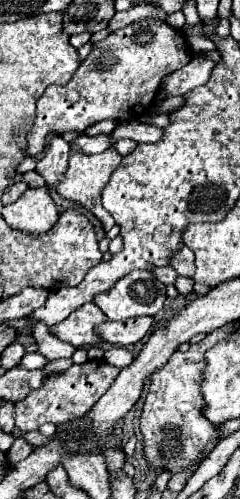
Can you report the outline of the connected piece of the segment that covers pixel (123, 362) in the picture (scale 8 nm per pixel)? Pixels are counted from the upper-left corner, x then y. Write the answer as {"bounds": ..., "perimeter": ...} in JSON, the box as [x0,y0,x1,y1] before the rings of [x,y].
{"bounds":[105,346,133,368],"perimeter":[[[115,346],[111,350],[105,352],[105,362],[111,364],[111,366],[117,366],[117,368],[125,368],[127,364],[131,364],[133,360],[133,352],[127,350],[127,348],[121,348],[121,346]]]}

